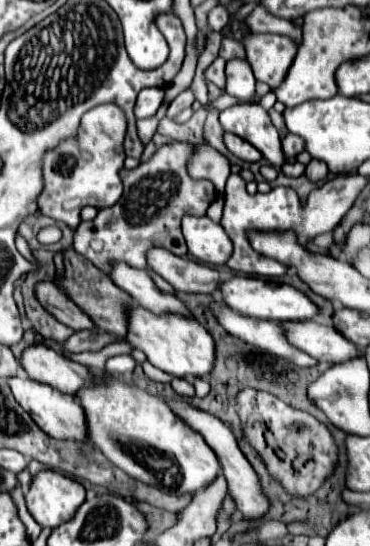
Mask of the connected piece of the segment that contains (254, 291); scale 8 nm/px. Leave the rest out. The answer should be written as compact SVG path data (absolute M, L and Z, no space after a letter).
M232 276L228 280L220 282L220 296L222 302L228 304L234 312L246 314L250 318L260 318L260 320L276 320L276 322L286 322L286 320L306 320L318 314L318 308L296 288L286 286L286 284L276 284L260 278L248 278L248 276Z

